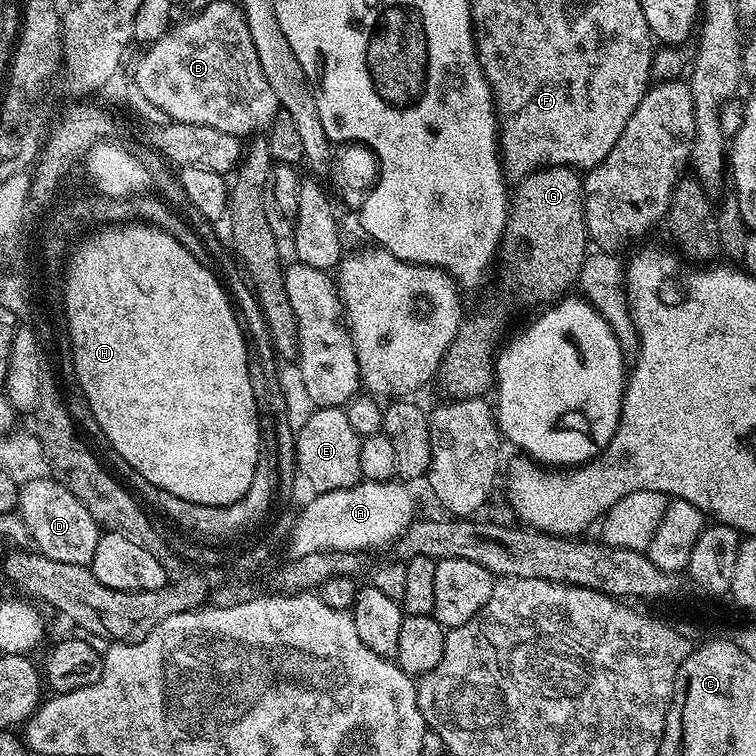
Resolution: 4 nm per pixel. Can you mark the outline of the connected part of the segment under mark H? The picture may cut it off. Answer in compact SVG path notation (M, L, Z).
M128 222L123 226L125 228L100 228L76 244L76 263L72 264L72 274L68 279L68 336L71 340L76 382L80 384L82 394L109 445L147 482L152 482L154 486L169 491L178 498L204 506L222 507L238 503L250 488L262 453L260 412L256 408L254 386L250 386L250 344L245 329L240 329L236 312L232 309L219 278L215 276L216 272L200 262L197 253L179 235L173 234L167 227L153 226L147 222Z

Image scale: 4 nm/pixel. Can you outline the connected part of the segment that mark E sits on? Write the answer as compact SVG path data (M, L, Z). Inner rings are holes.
M343 407L316 408L309 414L305 424L295 429L296 467L302 480L313 488L311 490L313 493L342 490L360 483L361 439L358 434L354 434L354 429L350 426L350 418L346 418Z

